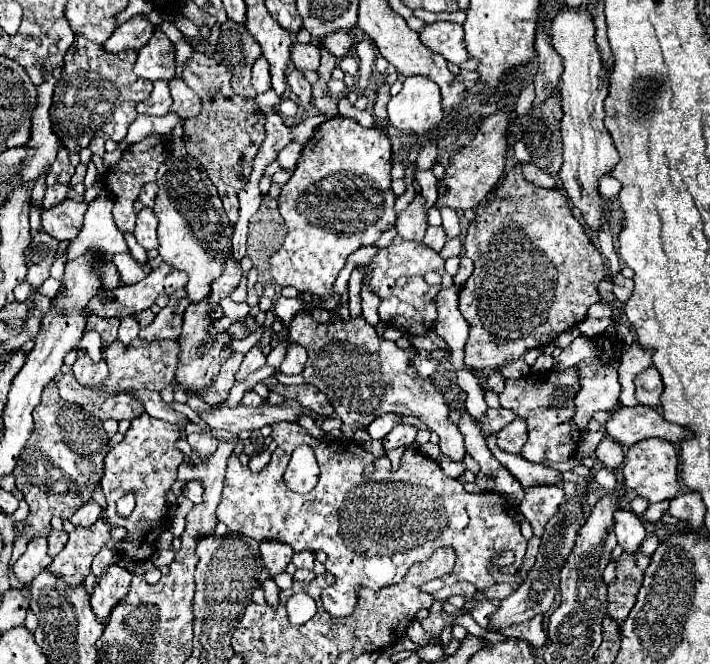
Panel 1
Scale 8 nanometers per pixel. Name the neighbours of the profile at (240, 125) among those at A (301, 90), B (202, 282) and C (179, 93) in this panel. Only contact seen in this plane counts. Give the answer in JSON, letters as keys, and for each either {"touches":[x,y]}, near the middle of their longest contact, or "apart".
{"A":"apart","B":{"touches":[214,186]},"C":{"touches":[198,98]}}

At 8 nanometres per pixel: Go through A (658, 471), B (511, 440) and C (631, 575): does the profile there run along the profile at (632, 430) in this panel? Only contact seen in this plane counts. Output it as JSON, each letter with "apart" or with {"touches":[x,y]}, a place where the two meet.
{"A":{"touches":[649,438]},"B":"apart","C":"apart"}

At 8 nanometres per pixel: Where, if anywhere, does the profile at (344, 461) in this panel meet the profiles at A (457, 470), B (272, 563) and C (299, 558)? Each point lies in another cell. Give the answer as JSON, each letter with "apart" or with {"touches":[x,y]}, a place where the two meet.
{"A":{"touches":[444,472]},"B":{"touches":[279,540]},"C":{"touches":[305,550]}}

